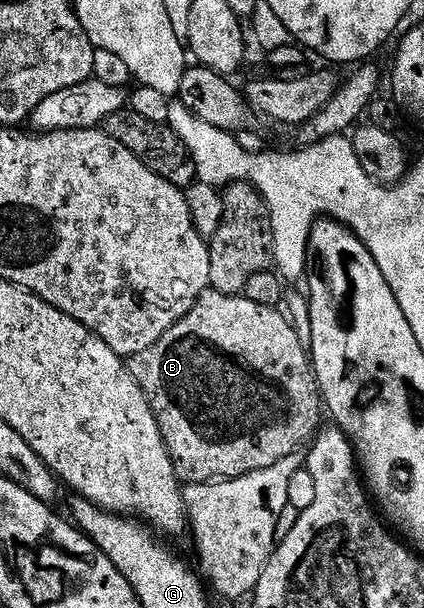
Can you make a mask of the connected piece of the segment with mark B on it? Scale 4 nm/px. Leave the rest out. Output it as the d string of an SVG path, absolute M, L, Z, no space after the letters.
M207 289L200 295L200 299L192 307L192 311L188 311L188 315L184 319L177 321L155 345L148 347L148 351L140 351L134 357L129 358L128 364L130 373L136 379L136 383L140 383L140 387L156 415L162 438L174 461L174 470L178 480L186 485L204 485L211 481L243 477L252 471L272 467L276 463L280 463L280 459L295 456L301 445L309 446L323 424L324 402L322 392L318 389L318 380L314 374L308 346L300 343L296 331L290 325L290 318L286 316L285 312L260 307L260 303L252 303L245 295L229 297L215 289Z

